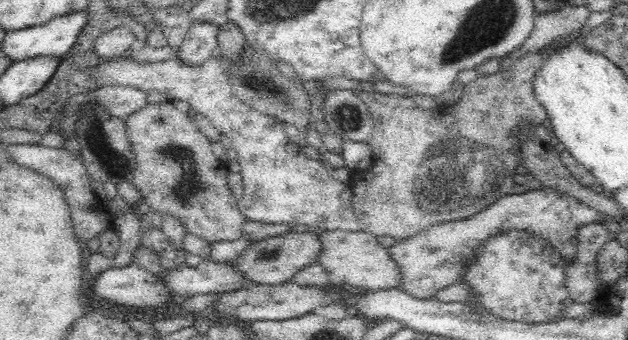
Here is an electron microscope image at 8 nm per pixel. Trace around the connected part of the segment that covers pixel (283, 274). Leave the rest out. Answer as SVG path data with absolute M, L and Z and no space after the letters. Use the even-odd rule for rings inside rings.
M311 231L305 233L288 232L280 236L268 237L252 241L232 257L227 263L242 277L248 279L251 285L279 285L289 282L303 266L315 262L321 249L317 236Z

